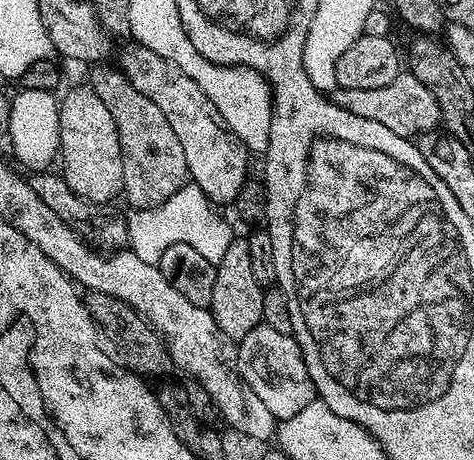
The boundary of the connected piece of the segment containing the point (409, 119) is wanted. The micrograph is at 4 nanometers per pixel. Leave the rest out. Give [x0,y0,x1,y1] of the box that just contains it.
[331,70,443,138]

